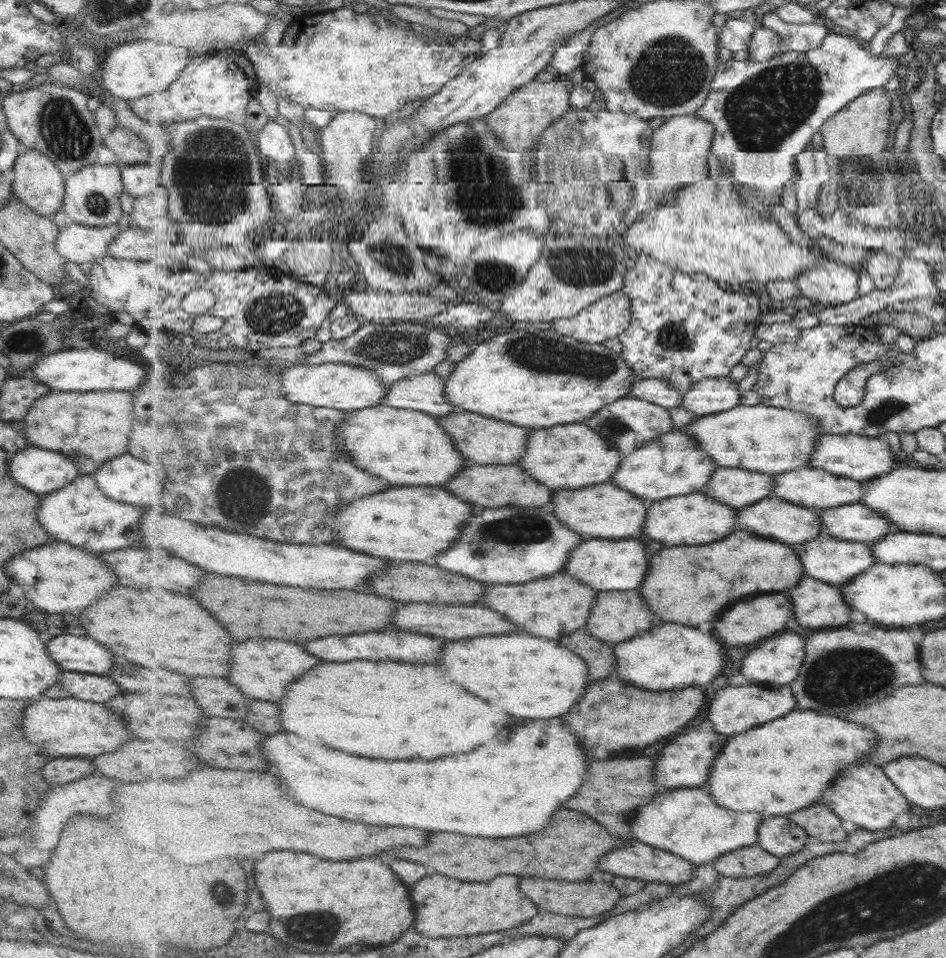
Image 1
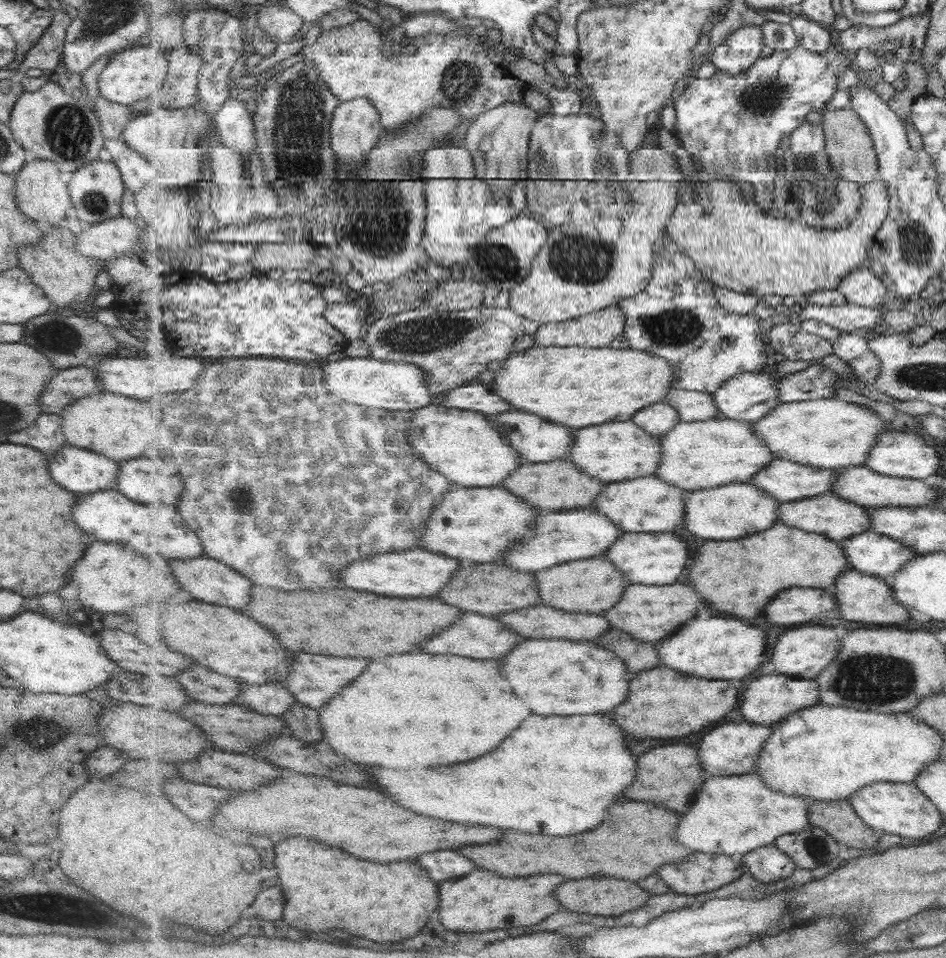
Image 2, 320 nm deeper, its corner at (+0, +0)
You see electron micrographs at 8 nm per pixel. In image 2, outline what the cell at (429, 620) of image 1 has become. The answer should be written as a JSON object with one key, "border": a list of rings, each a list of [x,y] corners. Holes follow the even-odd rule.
{"border":[[[545,604],[527,607],[521,610],[513,610],[505,615],[497,617],[505,626],[511,630],[515,630],[525,639],[571,639],[571,640],[587,640],[596,642],[610,628],[612,624],[605,618],[603,614],[579,614],[578,612],[567,612]]]}

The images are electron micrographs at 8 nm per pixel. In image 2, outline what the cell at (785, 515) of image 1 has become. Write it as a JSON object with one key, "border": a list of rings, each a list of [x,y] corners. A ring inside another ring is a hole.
{"border":[[[831,491],[821,496],[780,503],[779,520],[787,526],[824,534],[827,538],[841,543],[847,538],[872,530],[870,511],[867,507],[845,500]]]}

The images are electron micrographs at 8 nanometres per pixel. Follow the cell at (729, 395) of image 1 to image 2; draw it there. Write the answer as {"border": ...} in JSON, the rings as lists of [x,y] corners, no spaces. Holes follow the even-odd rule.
{"border":[[[742,373],[713,392],[713,400],[726,418],[757,422],[783,404],[779,379],[776,373]]]}

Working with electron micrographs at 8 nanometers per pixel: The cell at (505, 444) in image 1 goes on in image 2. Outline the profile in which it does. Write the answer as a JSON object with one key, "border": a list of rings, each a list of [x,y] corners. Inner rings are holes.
{"border":[[[513,410],[490,417],[490,423],[502,435],[506,442],[522,454],[524,462],[551,462],[559,458],[569,458],[571,442],[574,441],[574,431],[568,426],[551,422],[538,414]]]}

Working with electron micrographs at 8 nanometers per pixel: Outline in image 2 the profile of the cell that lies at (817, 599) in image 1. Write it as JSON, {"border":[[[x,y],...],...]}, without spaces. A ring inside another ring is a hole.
{"border":[[[857,569],[845,571],[833,587],[841,618],[869,624],[903,624],[911,620],[909,609],[894,597],[893,587],[878,576]]]}

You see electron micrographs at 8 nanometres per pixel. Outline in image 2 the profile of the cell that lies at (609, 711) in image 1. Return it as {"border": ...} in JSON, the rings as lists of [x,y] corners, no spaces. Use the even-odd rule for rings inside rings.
{"border":[[[667,665],[645,669],[631,680],[629,700],[615,710],[615,722],[635,738],[669,738],[701,732],[723,720],[739,702],[739,690],[731,682],[705,680],[683,674]],[[627,716],[627,718],[625,718]]]}

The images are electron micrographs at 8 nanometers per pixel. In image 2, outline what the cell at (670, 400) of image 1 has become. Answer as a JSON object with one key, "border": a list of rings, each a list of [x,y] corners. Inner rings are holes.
{"border":[[[672,388],[664,403],[674,406],[683,422],[708,421],[720,412],[713,398],[712,393]]]}

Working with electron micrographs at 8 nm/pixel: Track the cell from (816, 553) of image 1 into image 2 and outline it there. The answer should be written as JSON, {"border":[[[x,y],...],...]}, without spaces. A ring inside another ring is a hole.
{"border":[[[865,531],[843,541],[853,569],[882,578],[889,584],[894,576],[918,554],[897,539]]]}

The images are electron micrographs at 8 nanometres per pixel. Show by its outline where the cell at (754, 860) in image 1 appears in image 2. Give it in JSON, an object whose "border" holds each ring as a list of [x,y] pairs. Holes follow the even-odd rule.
{"border":[[[774,845],[748,853],[742,864],[763,887],[793,876],[798,869],[797,863]]]}

